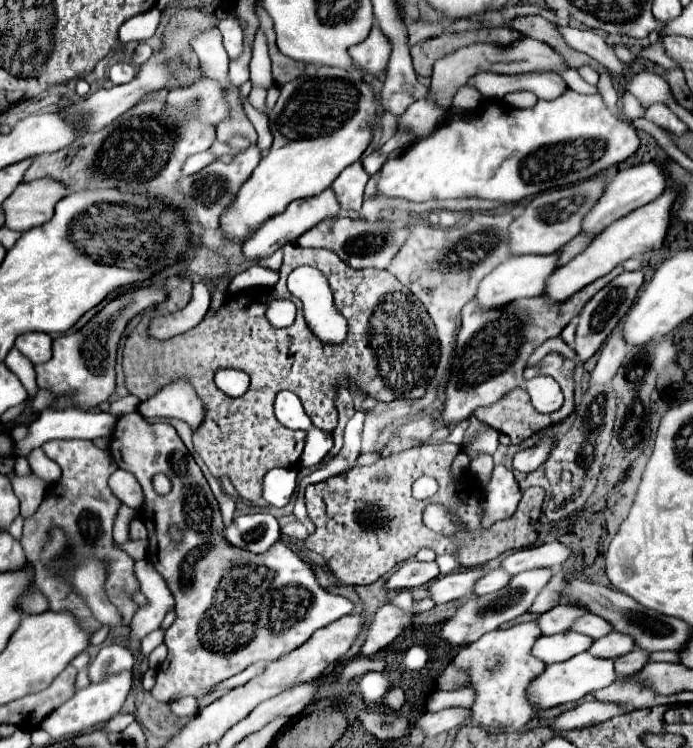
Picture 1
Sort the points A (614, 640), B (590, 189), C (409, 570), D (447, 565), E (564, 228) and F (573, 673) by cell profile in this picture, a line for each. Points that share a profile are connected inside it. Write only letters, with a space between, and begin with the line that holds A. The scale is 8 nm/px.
A
B E
C
D
F

